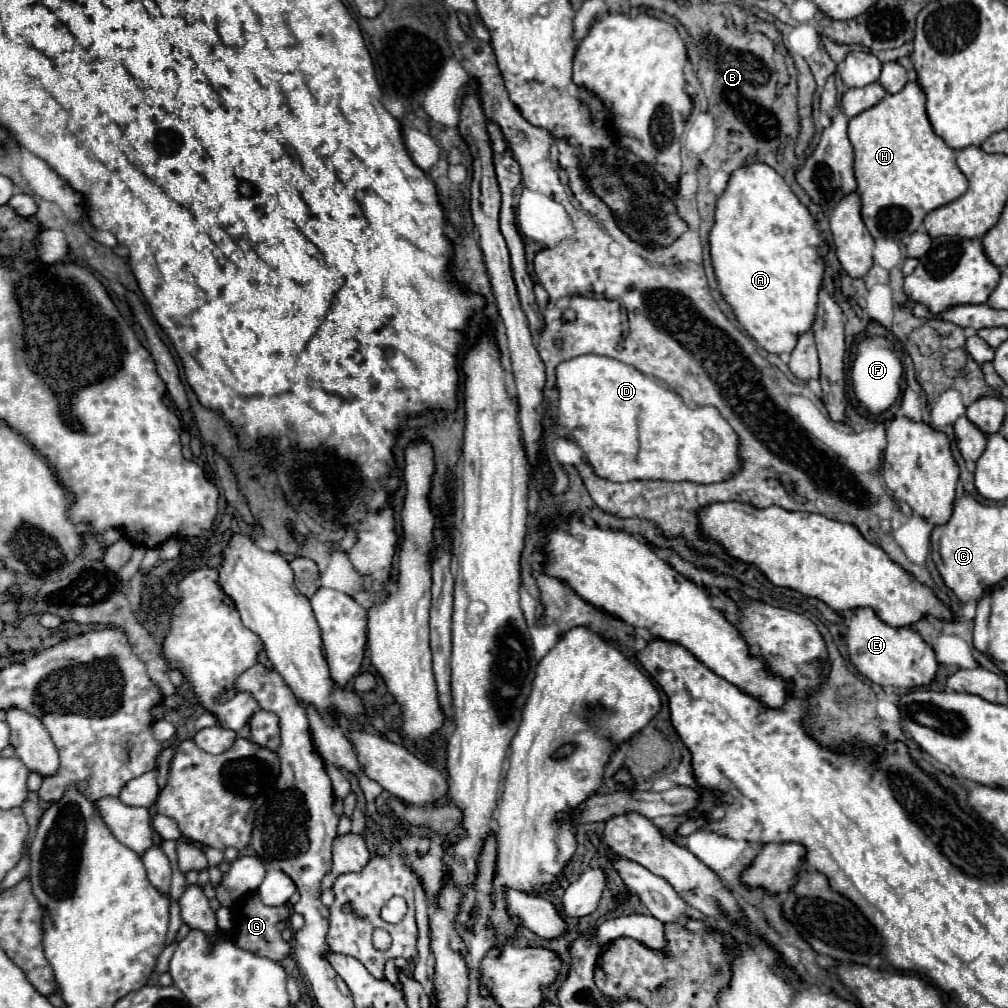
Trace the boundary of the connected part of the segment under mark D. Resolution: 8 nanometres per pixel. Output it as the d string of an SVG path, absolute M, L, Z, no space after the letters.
M585 354L585 356L579 356L579 358L573 358L569 362L561 362L559 364L559 368L557 368L557 390L559 390L557 426L565 428L569 438L581 446L581 450L585 452L585 456L587 456L589 464L593 466L595 474L601 476L601 478L609 478L609 480L615 480L615 482L627 482L627 480L669 480L669 482L681 482L681 480L689 480L689 482L699 482L699 484L713 484L713 482L729 480L733 474L737 474L741 470L739 436L729 426L729 422L719 414L719 410L715 410L715 406L695 406L695 408L691 408L691 406L687 406L683 402L683 398L679 394L675 394L669 388L661 386L653 378L647 378L645 374L639 374L639 370L635 370L633 366L627 366L627 364L619 362L619 360L611 360L611 358L605 358L605 356Z

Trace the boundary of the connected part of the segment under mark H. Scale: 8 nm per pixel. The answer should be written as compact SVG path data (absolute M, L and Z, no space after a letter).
M907 82L907 86L897 94L887 94L883 102L875 104L871 110L857 114L849 120L849 140L855 148L855 178L857 192L861 196L861 216L873 238L887 238L893 242L903 242L903 238L917 232L923 218L939 206L953 202L967 190L967 178L955 164L955 150L951 150L931 128L925 112L925 92L917 82Z

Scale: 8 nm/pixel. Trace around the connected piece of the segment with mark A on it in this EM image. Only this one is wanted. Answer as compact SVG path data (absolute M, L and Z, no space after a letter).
M755 162L731 174L725 192L717 200L709 246L721 296L743 330L771 354L791 352L797 338L807 332L815 320L817 294L823 280L823 250L827 250L827 244L809 210L797 200L787 182L771 166Z

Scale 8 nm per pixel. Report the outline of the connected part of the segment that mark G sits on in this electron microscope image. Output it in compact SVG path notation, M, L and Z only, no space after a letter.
M249 892L245 898L235 902L235 906L231 906L231 910L233 910L233 918L235 918L235 938L233 938L235 946L239 946L247 952L253 952L253 954L263 954L265 958L271 958L275 962L281 962L283 958L289 956L291 946L289 946L289 942L285 942L281 938L281 930L277 928L277 924L287 920L291 914L287 906L277 906L277 908L267 906L261 902L257 892Z

